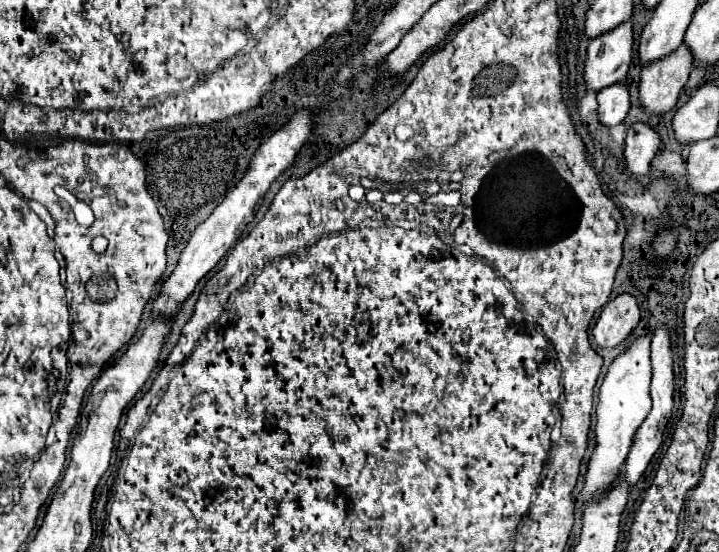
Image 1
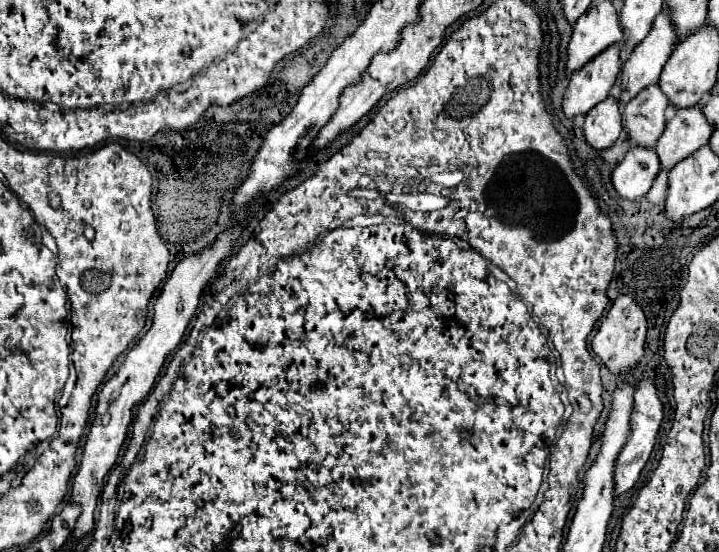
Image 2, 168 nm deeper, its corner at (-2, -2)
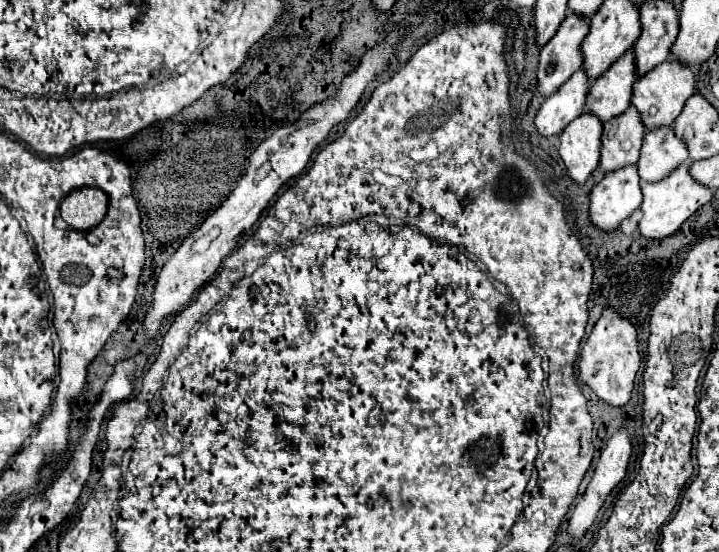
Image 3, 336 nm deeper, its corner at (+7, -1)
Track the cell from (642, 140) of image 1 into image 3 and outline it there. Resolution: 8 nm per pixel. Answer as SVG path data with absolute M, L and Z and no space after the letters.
M634 167L606 173L590 193L590 223L600 231L616 231L640 203L640 183Z

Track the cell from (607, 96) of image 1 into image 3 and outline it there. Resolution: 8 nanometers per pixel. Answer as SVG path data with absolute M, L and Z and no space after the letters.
M584 113L576 117L560 135L560 157L566 165L566 173L576 183L586 183L586 179L598 167L600 155L602 123L594 115Z

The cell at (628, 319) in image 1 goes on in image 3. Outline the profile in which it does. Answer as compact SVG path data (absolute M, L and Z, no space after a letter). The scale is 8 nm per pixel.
M606 309L582 347L578 359L580 381L588 385L604 403L612 407L622 407L630 401L630 393L638 369L640 369L640 353L638 353L634 325L628 319L620 317L614 309Z

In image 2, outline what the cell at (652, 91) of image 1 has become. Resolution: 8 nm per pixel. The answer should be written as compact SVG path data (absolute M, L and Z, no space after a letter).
M651 84L639 92L631 102L625 104L625 128L629 132L629 142L639 146L655 146L665 128L667 100L659 84Z

